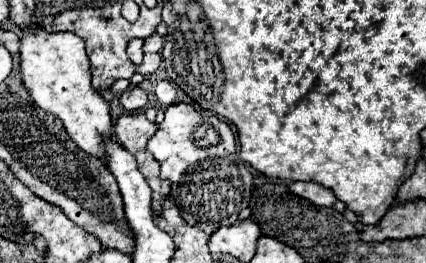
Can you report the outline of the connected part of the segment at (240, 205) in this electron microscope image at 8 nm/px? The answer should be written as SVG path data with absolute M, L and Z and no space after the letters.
M183 102L171 104L165 110L165 120L151 136L147 150L161 164L161 178L171 182L171 198L187 224L213 234L219 226L235 224L239 212L249 206L253 192L251 168L237 156L231 126L213 112L195 110Z

